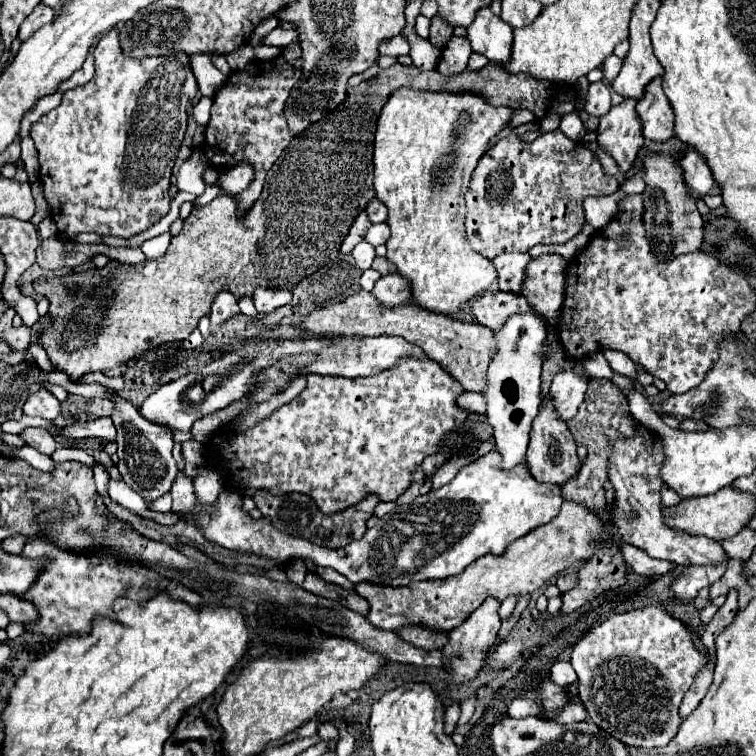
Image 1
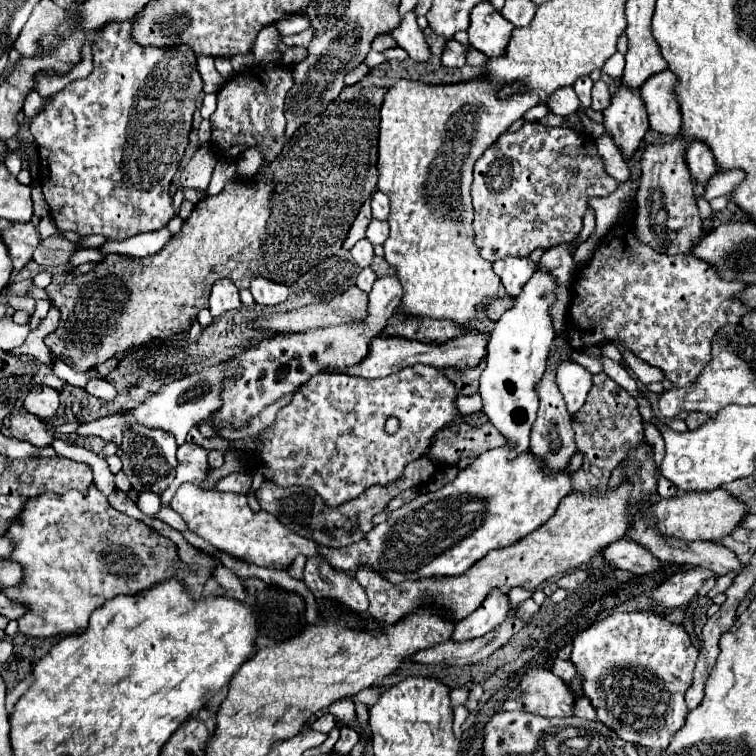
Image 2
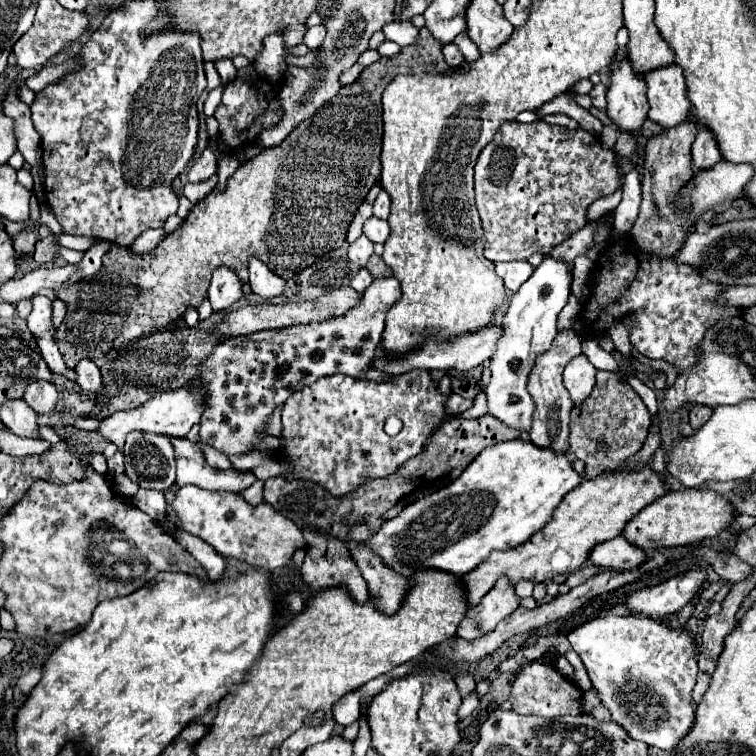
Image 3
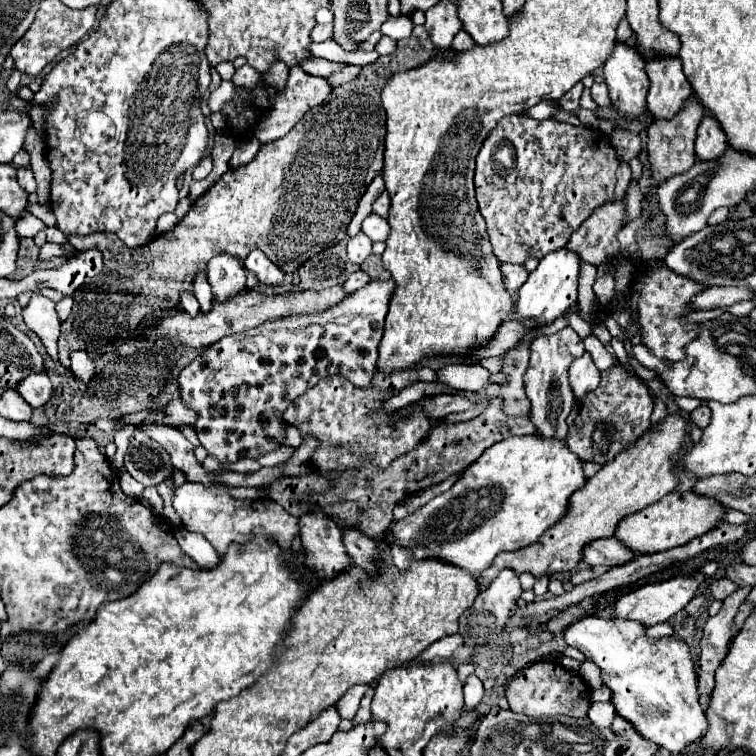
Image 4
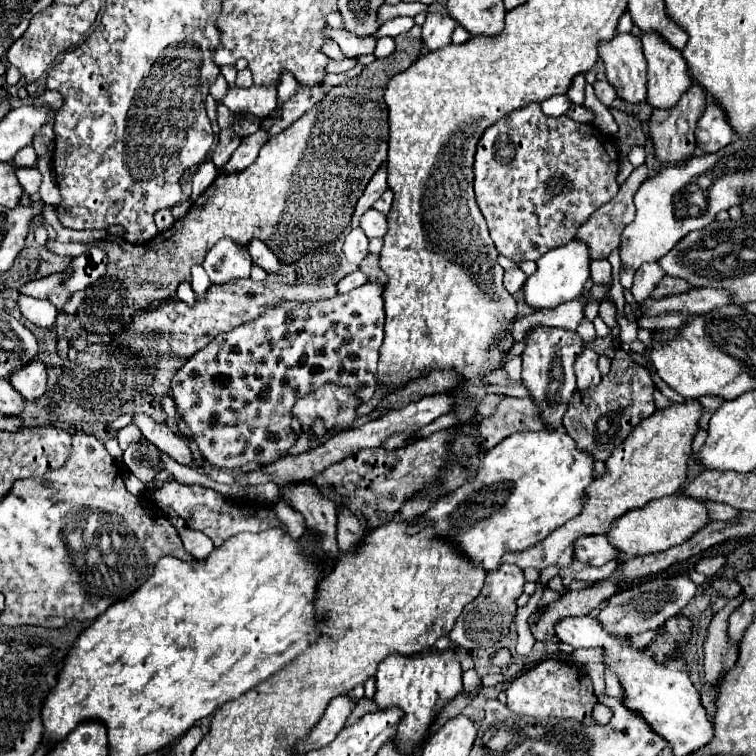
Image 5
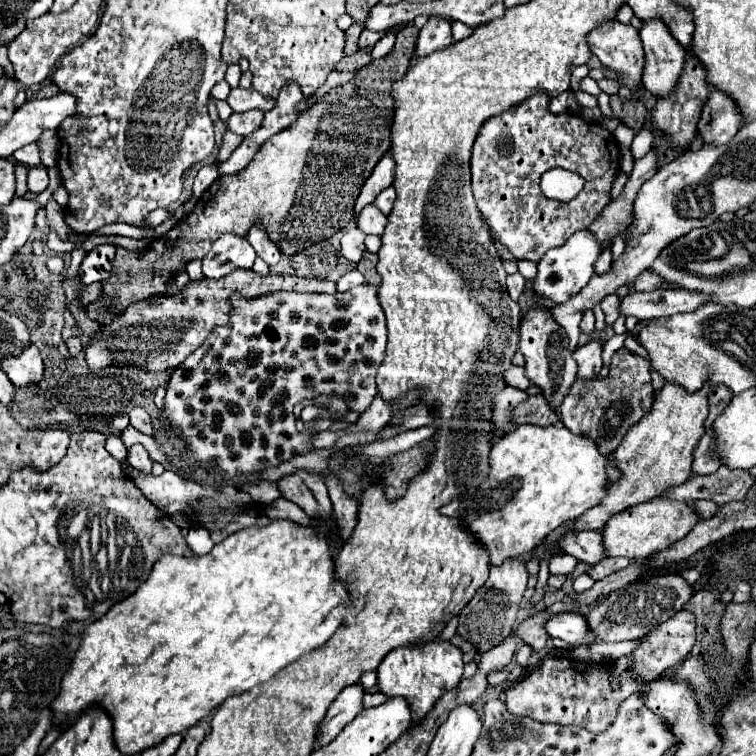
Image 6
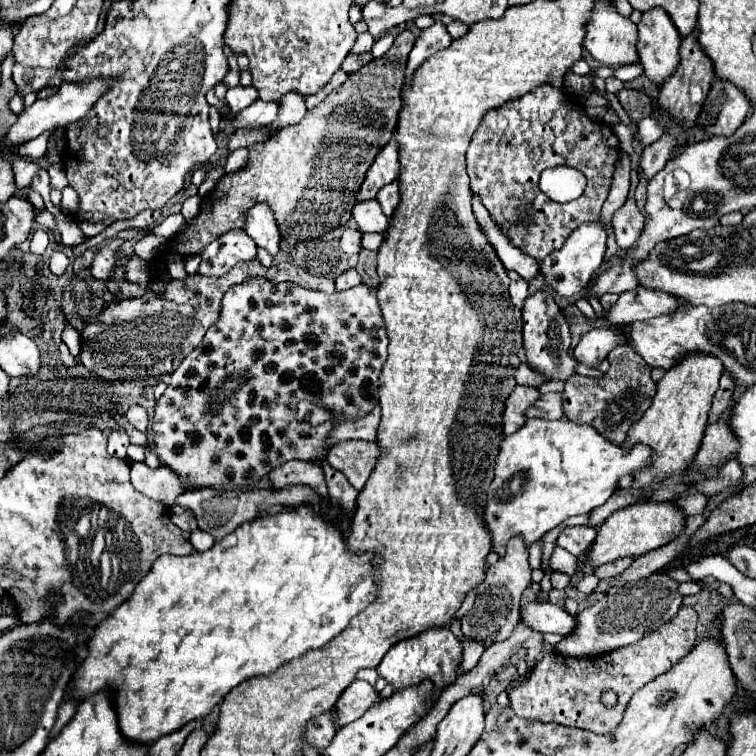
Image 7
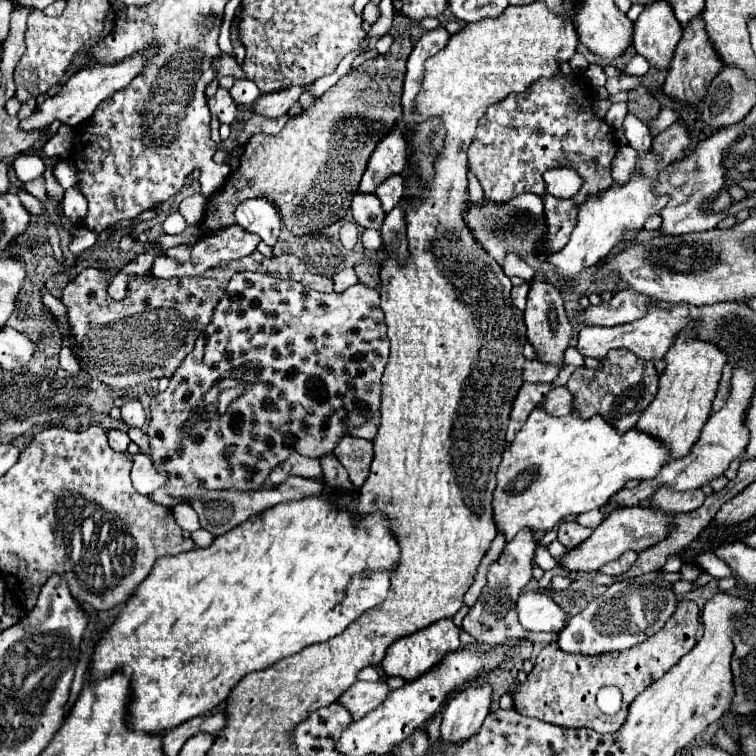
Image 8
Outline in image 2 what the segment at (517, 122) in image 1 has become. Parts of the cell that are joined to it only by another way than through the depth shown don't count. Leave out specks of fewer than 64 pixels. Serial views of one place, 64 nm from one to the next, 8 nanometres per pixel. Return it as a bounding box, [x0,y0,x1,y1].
[523,103,549,122]

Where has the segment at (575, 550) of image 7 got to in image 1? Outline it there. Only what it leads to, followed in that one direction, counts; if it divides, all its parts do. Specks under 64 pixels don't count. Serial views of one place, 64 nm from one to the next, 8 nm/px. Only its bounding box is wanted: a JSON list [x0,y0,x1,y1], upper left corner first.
[620,544,676,576]

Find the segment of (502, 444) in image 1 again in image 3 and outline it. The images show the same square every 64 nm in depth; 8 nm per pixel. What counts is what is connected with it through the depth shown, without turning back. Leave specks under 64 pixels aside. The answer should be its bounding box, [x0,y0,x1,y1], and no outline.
[484,258,572,440]

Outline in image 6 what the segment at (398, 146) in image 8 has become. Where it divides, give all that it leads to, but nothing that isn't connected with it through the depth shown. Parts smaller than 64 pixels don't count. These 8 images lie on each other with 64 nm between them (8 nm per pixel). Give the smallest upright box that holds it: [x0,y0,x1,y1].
[354,152,394,220]

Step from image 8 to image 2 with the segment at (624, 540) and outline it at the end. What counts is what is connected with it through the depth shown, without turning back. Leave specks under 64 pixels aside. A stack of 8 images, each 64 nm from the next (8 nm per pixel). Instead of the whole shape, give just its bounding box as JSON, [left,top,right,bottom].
[650,488,748,540]

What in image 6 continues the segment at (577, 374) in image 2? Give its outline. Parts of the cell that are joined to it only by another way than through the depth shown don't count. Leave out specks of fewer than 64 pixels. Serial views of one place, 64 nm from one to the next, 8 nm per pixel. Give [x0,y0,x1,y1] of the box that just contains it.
[574,340,602,380]

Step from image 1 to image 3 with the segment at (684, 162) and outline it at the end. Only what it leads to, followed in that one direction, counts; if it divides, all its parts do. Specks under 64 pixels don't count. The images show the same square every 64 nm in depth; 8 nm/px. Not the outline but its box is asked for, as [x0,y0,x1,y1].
[692,128,720,170]

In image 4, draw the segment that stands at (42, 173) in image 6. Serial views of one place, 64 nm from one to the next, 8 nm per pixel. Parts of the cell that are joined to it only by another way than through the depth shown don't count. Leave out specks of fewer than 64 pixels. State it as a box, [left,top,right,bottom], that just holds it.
[18,168,36,192]

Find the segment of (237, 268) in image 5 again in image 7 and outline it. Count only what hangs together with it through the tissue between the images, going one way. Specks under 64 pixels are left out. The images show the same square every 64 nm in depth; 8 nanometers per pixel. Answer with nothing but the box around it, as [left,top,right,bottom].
[200,230,256,276]

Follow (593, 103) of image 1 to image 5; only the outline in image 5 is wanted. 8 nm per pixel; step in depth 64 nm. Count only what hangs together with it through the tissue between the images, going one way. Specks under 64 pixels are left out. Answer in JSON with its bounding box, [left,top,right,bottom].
[594,80,616,108]

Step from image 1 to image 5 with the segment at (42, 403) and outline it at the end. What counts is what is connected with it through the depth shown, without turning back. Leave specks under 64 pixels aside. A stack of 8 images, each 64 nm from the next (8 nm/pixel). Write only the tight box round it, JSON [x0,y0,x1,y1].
[10,362,46,402]

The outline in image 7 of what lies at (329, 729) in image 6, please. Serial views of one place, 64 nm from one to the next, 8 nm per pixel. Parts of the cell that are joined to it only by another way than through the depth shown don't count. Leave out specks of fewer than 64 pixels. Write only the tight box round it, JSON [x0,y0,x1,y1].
[334,682,380,728]

